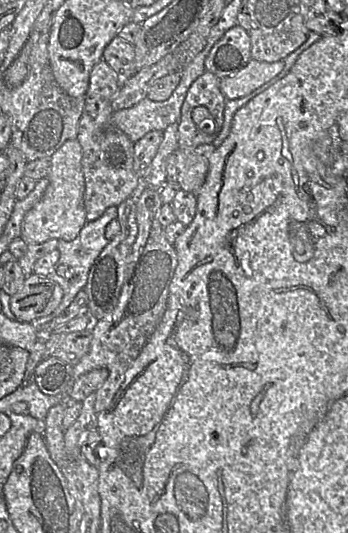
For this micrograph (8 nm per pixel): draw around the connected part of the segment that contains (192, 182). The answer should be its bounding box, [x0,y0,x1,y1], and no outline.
[168,144,215,193]

